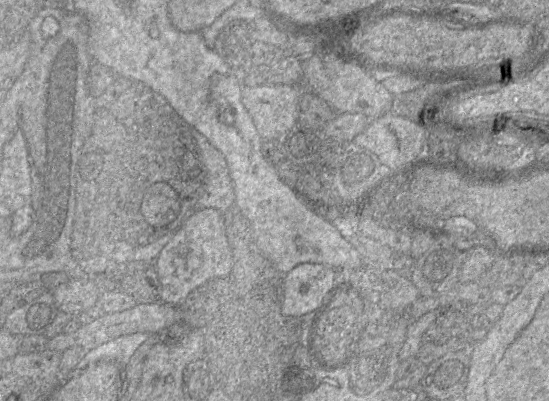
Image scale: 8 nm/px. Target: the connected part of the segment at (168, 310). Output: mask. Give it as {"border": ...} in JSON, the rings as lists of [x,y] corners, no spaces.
{"border":[[[162,301],[137,303],[134,307],[123,311],[104,313],[92,322],[82,324],[72,333],[67,334],[62,332],[48,339],[47,348],[58,352],[63,352],[73,346],[93,349],[122,335],[134,334],[137,332],[158,335],[177,322],[181,322],[181,317],[178,307],[175,305]]]}

